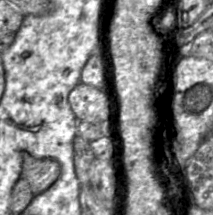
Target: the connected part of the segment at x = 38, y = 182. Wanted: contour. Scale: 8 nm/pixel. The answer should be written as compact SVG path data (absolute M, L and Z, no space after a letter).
M23 151L20 177L27 180L35 196L51 187L60 174L61 166L57 160L53 158L34 158Z

